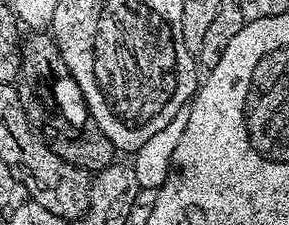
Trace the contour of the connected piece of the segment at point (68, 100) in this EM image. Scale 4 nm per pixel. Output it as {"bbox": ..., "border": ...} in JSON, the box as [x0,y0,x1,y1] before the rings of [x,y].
{"bbox":[16,32,115,172],"border":[[[34,32],[23,41],[22,67],[16,79],[16,89],[28,120],[56,156],[91,172],[104,170],[115,161],[114,145],[104,132],[100,132],[68,64],[64,64],[64,56],[60,56],[57,42],[49,33]]]}

